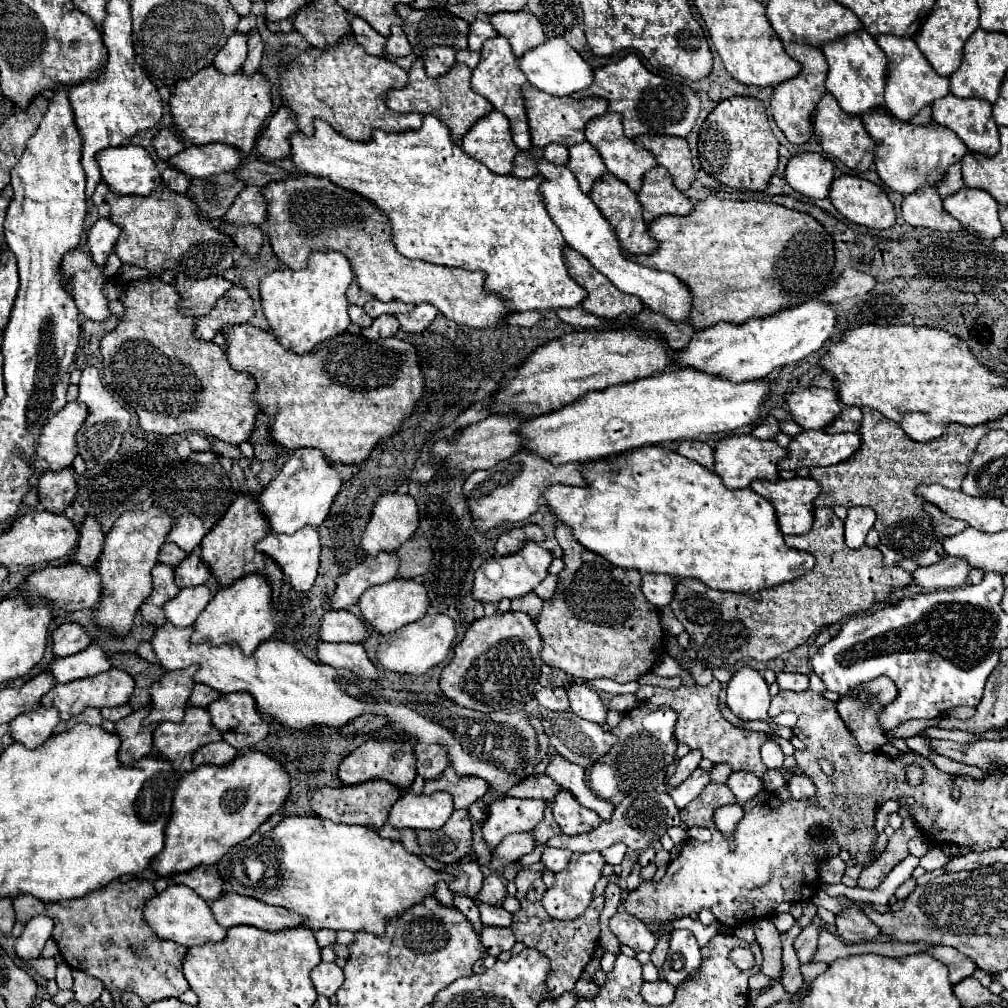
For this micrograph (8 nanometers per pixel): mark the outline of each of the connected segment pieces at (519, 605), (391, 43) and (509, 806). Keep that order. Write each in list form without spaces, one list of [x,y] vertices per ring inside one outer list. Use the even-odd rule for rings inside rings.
[[[528,593],[520,599],[512,599],[512,607],[510,611],[522,611],[526,615],[530,615],[532,619],[536,619],[542,611],[542,599],[536,593]]]
[[[392,25],[392,35],[386,39],[386,53],[394,55],[394,57],[402,57],[402,55],[408,55],[412,51],[402,27],[398,25]]]
[[[498,797],[488,805],[486,819],[482,823],[482,835],[490,849],[496,847],[510,833],[532,831],[544,817],[546,803],[536,799]]]

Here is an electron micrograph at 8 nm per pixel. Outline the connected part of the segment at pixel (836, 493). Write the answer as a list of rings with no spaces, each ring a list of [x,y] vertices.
[[[862,407],[862,423],[858,431],[862,439],[860,449],[838,465],[810,467],[810,477],[820,483],[820,495],[814,499],[814,507],[872,507],[876,511],[874,529],[880,533],[880,541],[902,557],[918,555],[930,547],[932,541],[940,539],[934,535],[930,515],[924,515],[922,499],[916,497],[914,489],[920,483],[940,483],[950,489],[960,489],[976,443],[986,431],[986,427],[952,425],[940,435],[940,439],[918,443],[880,411]]]

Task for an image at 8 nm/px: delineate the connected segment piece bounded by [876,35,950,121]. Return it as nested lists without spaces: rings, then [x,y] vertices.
[[[878,35],[876,43],[880,45],[880,49],[886,53],[888,61],[890,61],[890,75],[888,75],[888,83],[886,83],[886,109],[896,119],[910,121],[924,105],[930,105],[936,99],[950,93],[948,77],[940,77],[930,67],[930,63],[926,61],[922,51],[914,43],[914,39],[894,37],[894,35]]]

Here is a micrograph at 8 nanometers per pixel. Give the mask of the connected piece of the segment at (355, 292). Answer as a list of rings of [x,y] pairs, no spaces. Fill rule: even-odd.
[[[350,283],[348,291],[346,291],[346,297],[348,297],[348,303],[352,303],[352,305],[360,305],[360,307],[372,299],[372,295],[364,293],[356,283]]]

